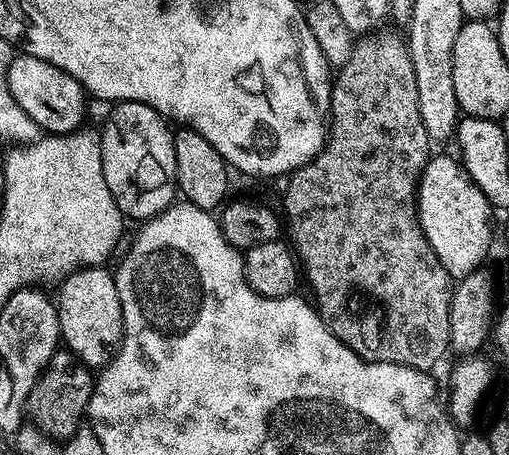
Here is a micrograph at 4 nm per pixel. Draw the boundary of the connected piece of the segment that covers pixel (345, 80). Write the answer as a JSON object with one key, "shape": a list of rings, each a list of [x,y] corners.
{"shape":[[[371,31],[365,35],[359,36],[353,42],[350,50],[350,58],[337,70],[336,76],[332,81],[332,88],[330,90],[330,111],[328,114],[328,136],[326,144],[322,146],[314,158],[309,161],[304,167],[295,169],[293,173],[289,174],[286,185],[286,217],[284,213],[284,221],[290,224],[290,237],[293,248],[296,250],[296,256],[300,262],[301,268],[304,270],[304,277],[310,280],[310,289],[314,292],[313,300],[316,302],[318,313],[322,316],[322,322],[328,326],[336,335],[336,339],[340,339],[352,351],[356,351],[356,355],[360,355],[365,361],[391,361],[397,365],[407,365],[413,369],[424,369],[427,371],[433,370],[433,365],[445,355],[446,349],[451,348],[450,343],[450,304],[452,303],[452,295],[454,294],[455,282],[448,275],[448,271],[444,271],[444,263],[440,263],[440,259],[436,259],[436,251],[432,251],[432,247],[428,243],[428,239],[424,235],[424,231],[420,227],[420,219],[418,218],[418,182],[422,180],[422,172],[426,170],[426,162],[432,156],[432,142],[429,135],[425,133],[423,120],[420,117],[420,111],[417,107],[417,87],[416,76],[412,67],[412,59],[409,55],[409,47],[407,42],[397,37],[394,33],[378,33],[379,31]]]}

